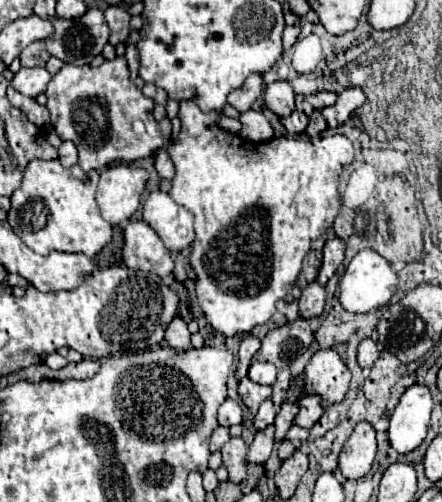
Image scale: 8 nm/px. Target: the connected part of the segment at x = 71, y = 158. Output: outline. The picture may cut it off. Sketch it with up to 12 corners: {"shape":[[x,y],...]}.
{"shape":[[74,142],[58,148],[60,164],[70,168],[78,162]]}

